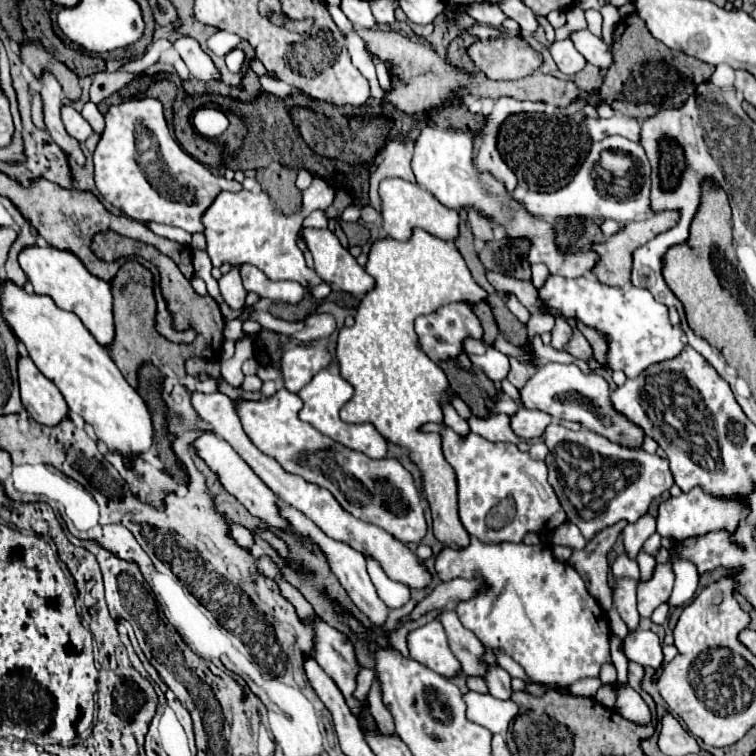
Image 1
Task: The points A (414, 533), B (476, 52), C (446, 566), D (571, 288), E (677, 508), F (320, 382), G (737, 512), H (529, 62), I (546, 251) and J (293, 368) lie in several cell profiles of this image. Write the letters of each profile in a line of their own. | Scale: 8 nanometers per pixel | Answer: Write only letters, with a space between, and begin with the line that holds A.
A
B H
C
D
E G
F
I
J

